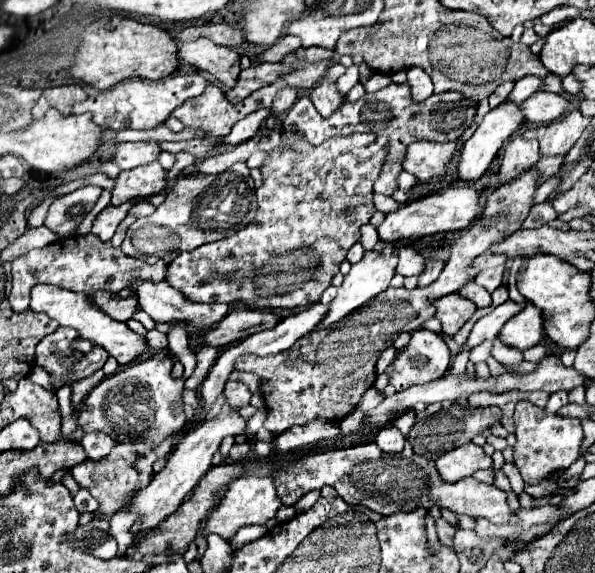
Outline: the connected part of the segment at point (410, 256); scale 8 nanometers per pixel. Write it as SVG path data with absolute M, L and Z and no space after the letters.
M402 246L398 250L398 268L396 268L398 274L420 276L420 272L424 272L424 264L426 264L426 258L418 254L412 246Z

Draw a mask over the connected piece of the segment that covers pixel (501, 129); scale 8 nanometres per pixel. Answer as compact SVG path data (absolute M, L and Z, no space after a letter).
M504 102L498 108L490 110L484 120L478 124L472 138L464 144L460 160L460 180L474 182L478 180L502 148L502 144L524 124L524 114L518 104Z

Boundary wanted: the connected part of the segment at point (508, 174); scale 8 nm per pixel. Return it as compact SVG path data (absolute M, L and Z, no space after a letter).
M522 136L512 138L506 144L504 160L498 170L498 184L506 184L506 182L516 180L516 176L532 170L538 160L540 160L540 152L538 152L536 140L526 140Z

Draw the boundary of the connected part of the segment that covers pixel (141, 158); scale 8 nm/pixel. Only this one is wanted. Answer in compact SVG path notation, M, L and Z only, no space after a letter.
M124 142L116 150L114 164L118 164L120 170L130 170L154 162L160 152L162 148L158 142Z

